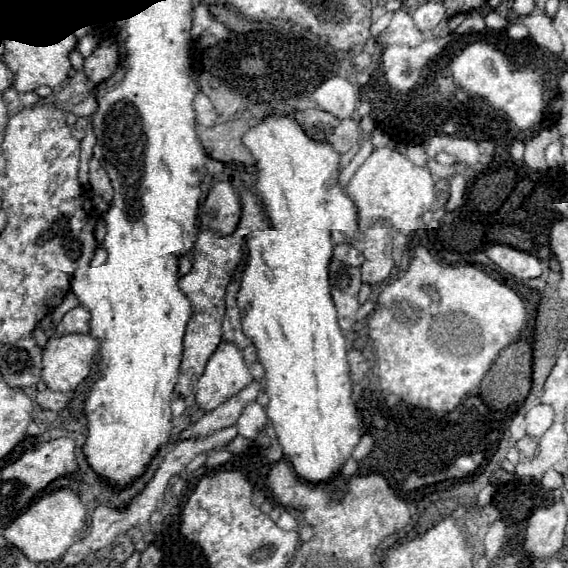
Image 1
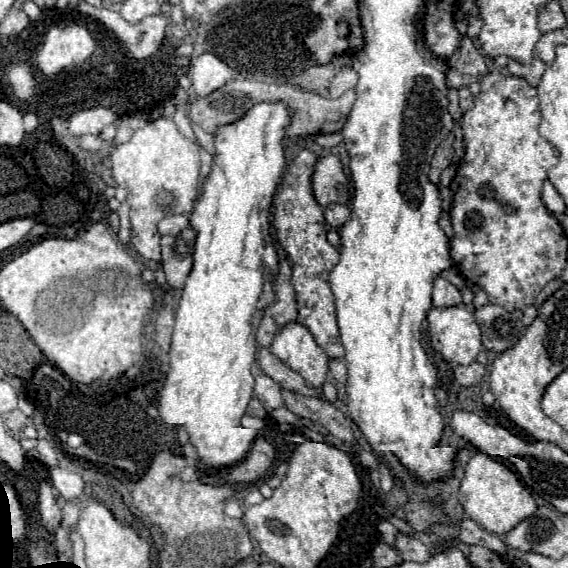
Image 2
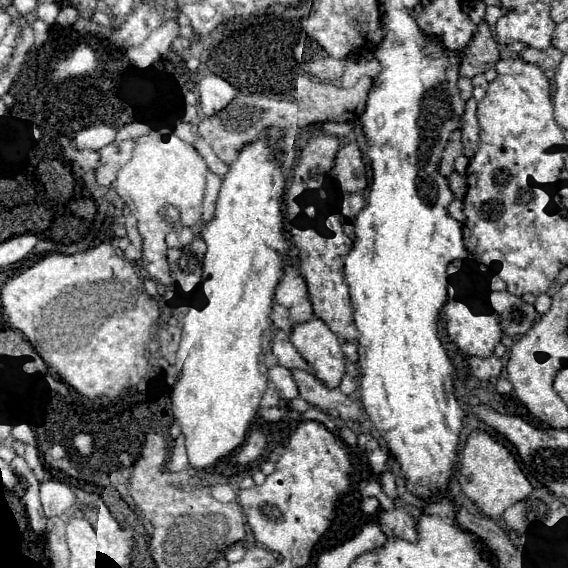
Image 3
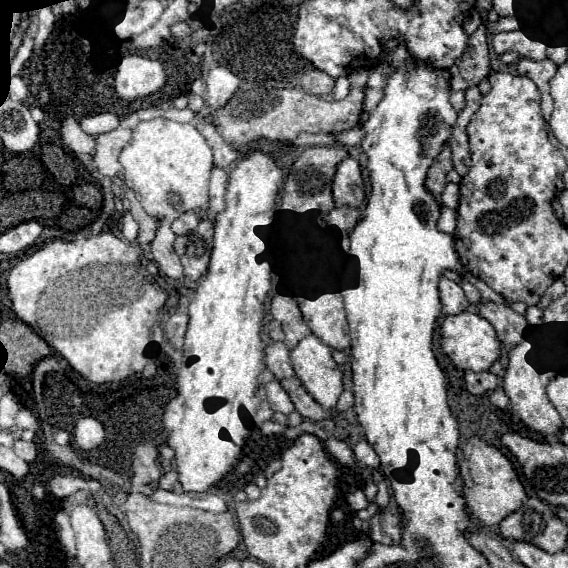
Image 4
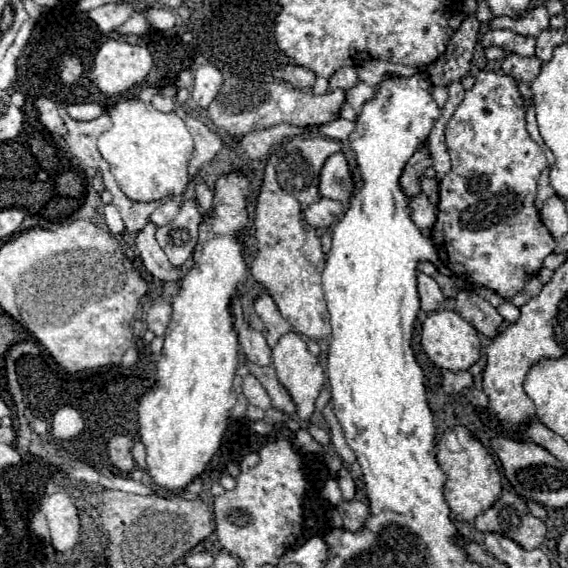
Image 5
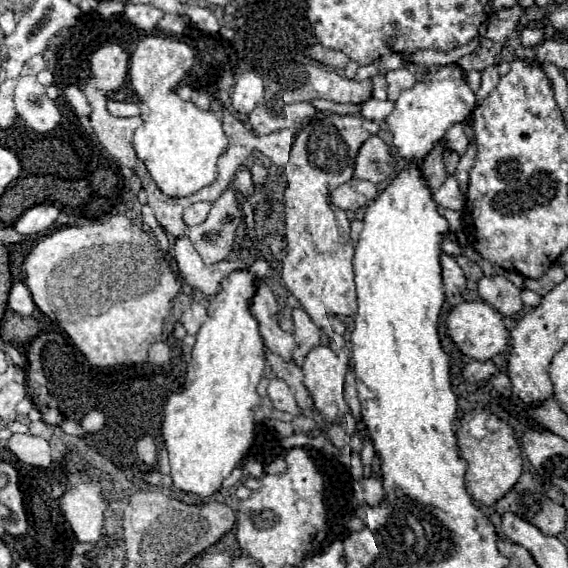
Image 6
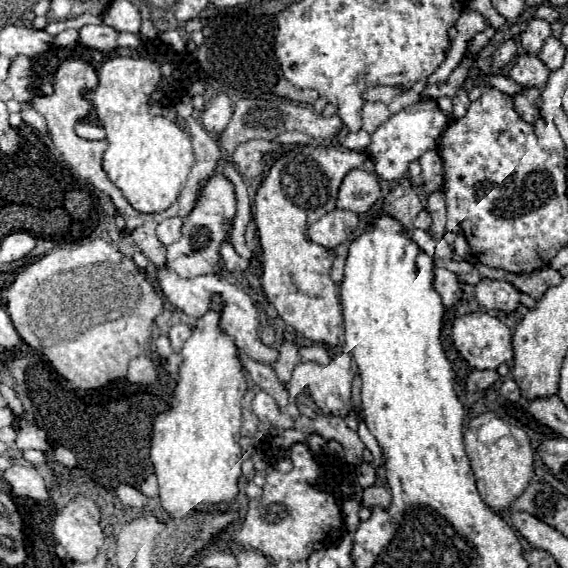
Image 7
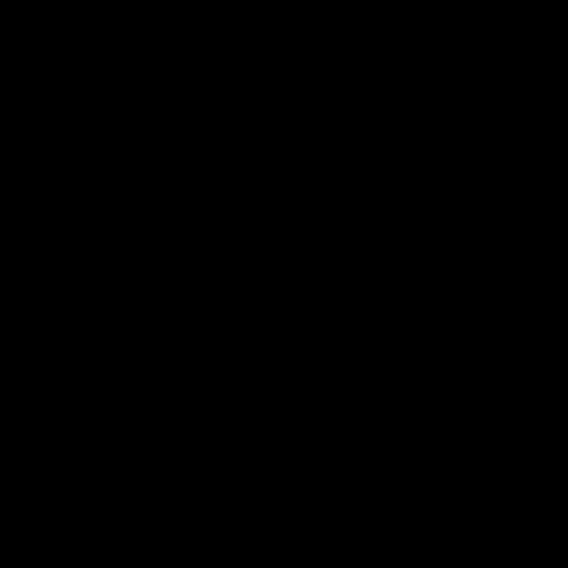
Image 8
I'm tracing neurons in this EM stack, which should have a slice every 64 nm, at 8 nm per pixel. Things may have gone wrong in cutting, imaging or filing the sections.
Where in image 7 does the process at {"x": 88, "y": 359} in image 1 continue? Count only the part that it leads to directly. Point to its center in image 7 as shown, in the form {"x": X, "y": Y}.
{"x": 486, "y": 343}

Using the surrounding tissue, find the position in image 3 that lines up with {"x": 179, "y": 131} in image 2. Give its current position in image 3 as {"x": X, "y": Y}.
{"x": 184, "y": 146}

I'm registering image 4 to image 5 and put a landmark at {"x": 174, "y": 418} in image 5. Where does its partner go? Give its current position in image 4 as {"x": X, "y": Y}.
{"x": 197, "y": 427}

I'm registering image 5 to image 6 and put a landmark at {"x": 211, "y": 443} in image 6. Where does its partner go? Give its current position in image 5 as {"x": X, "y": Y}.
{"x": 185, "y": 442}

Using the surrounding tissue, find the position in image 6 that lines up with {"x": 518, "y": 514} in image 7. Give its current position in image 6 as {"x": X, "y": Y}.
{"x": 504, "y": 508}

